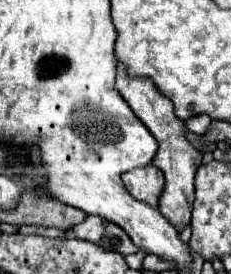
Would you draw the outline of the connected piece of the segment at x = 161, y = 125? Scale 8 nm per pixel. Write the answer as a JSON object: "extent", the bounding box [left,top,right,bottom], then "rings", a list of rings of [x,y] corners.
{"extent":[116,65,202,233],"rings":[[[118,65],[116,89],[126,99],[126,103],[132,107],[136,117],[148,127],[148,131],[158,141],[158,153],[154,155],[152,165],[156,165],[166,177],[166,187],[164,187],[164,193],[160,197],[158,211],[166,219],[170,219],[170,223],[176,227],[178,233],[182,233],[184,227],[190,223],[192,203],[194,203],[194,177],[196,177],[196,171],[202,163],[202,153],[188,143],[188,139],[184,135],[184,123],[174,115],[172,101],[166,99],[164,95],[160,95],[150,79],[138,79],[138,77],[132,79],[126,75],[124,67]]]}

